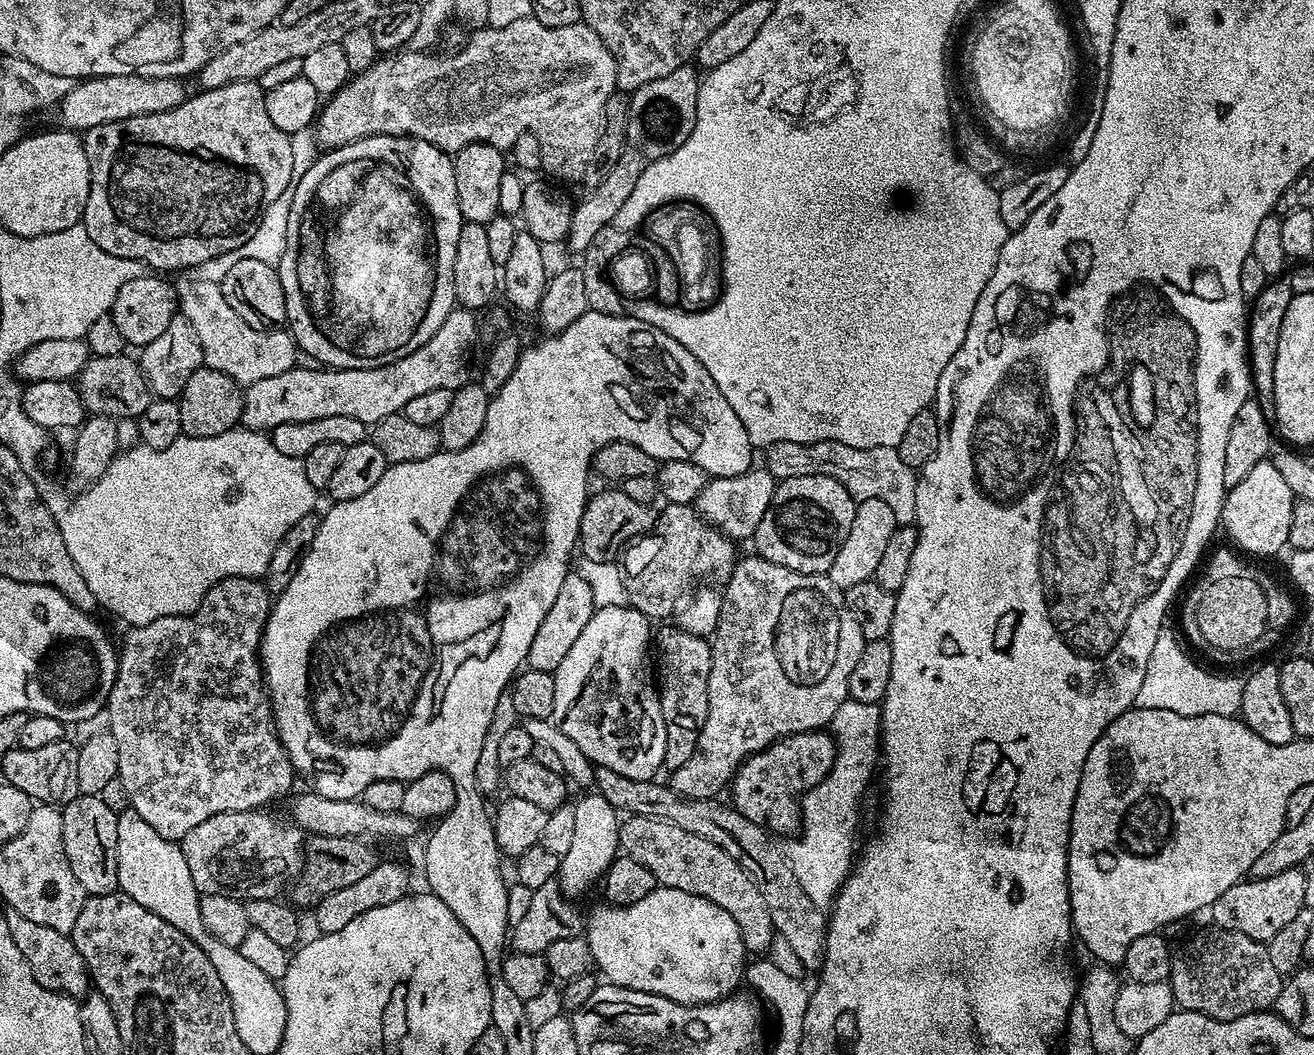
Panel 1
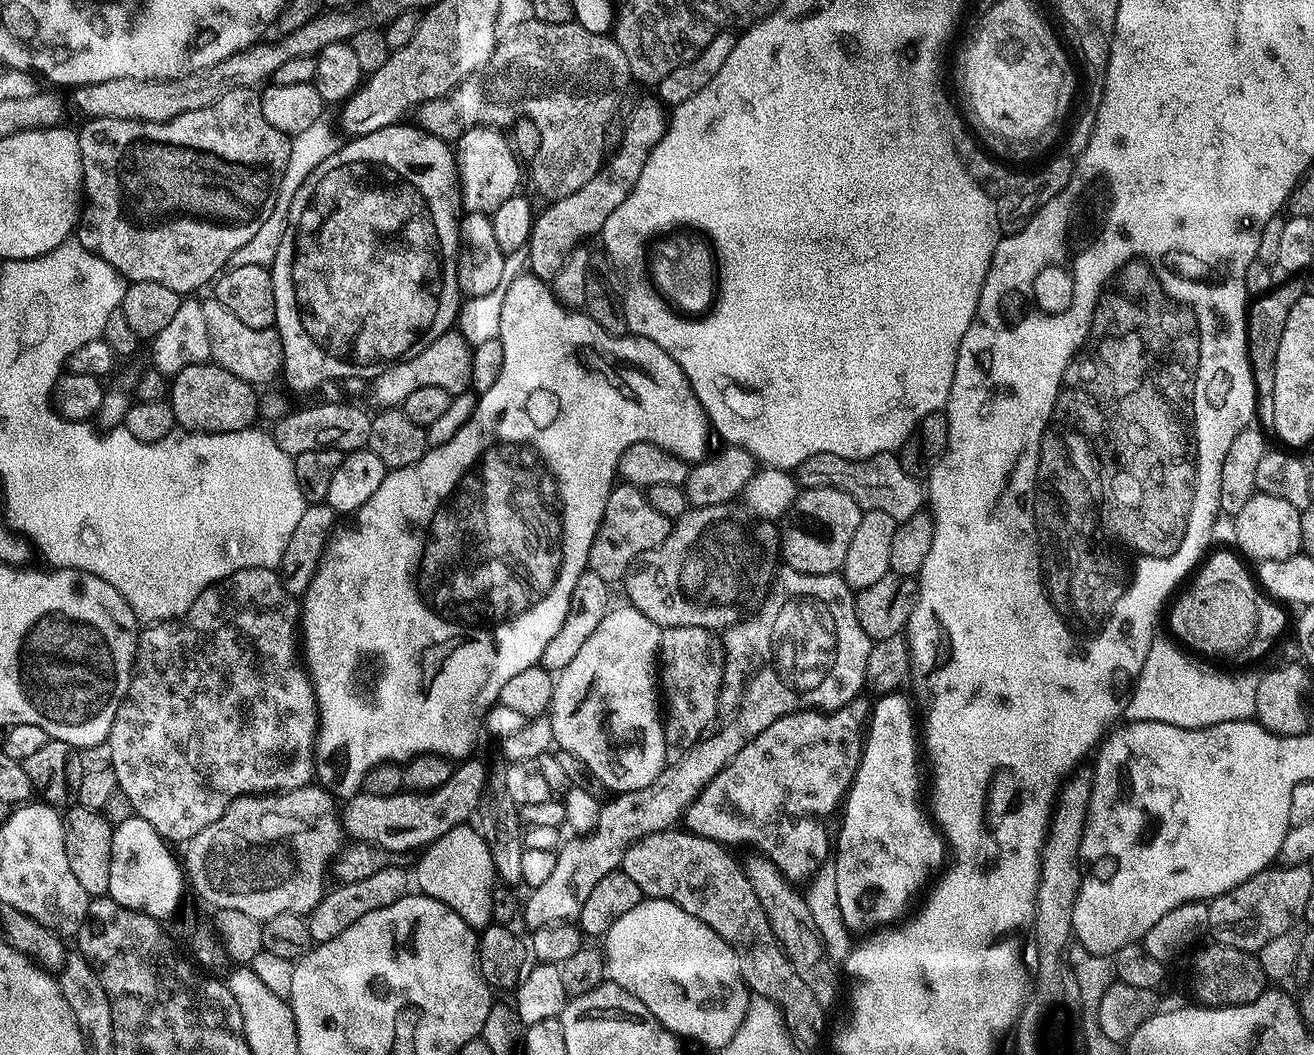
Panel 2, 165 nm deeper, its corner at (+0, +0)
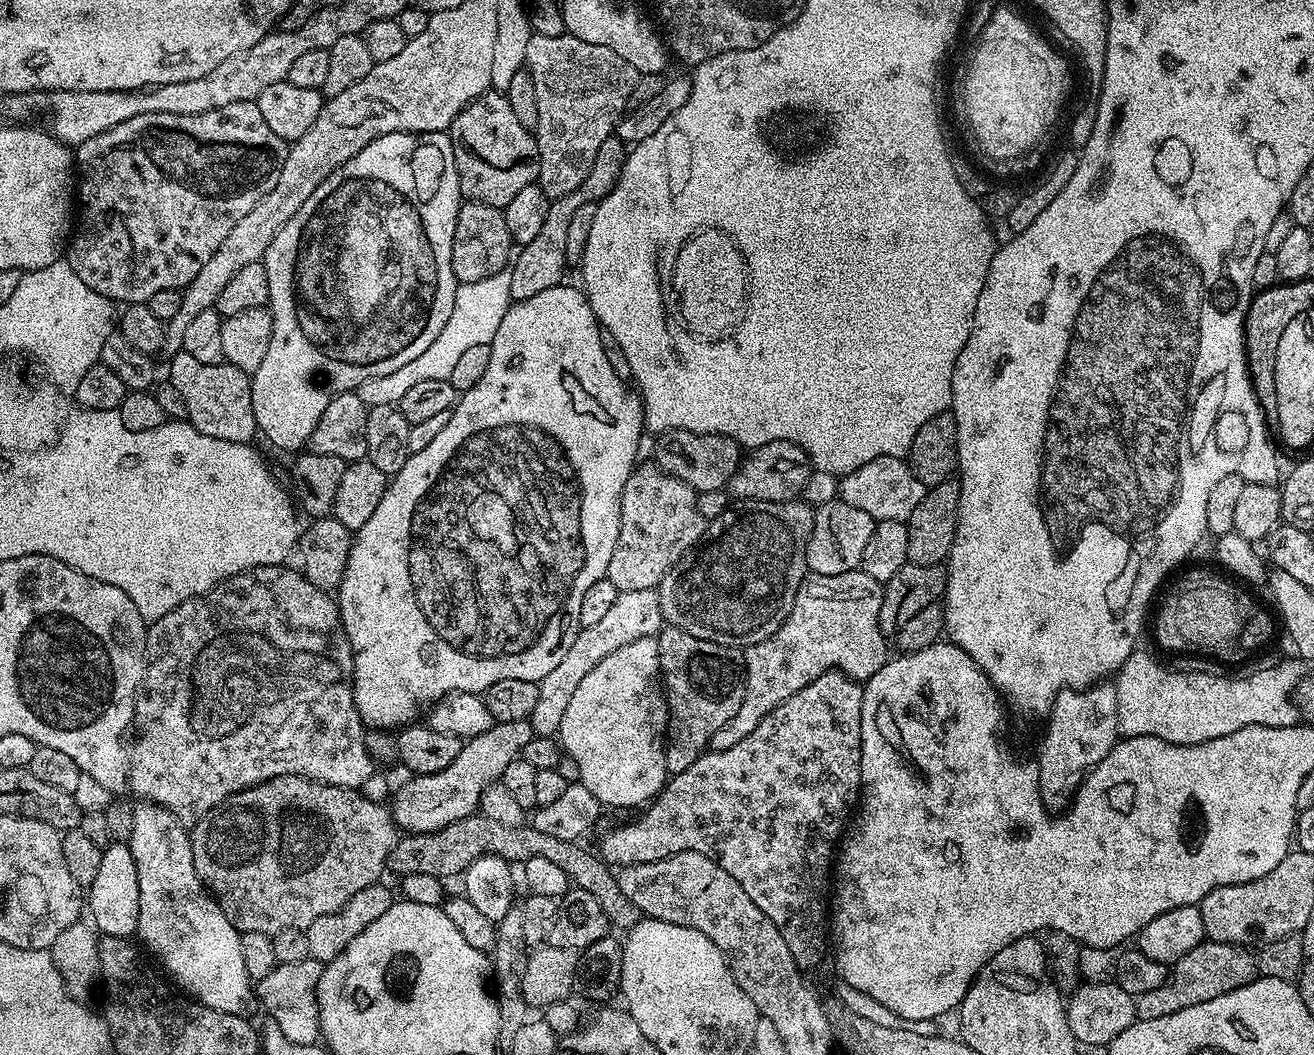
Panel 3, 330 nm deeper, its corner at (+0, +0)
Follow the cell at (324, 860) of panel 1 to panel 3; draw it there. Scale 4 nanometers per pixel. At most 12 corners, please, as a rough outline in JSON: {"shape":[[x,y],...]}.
{"shape":[[473,814],[401,835],[387,871],[459,877],[476,859],[562,866],[613,929],[642,919],[617,873],[577,841]]}

